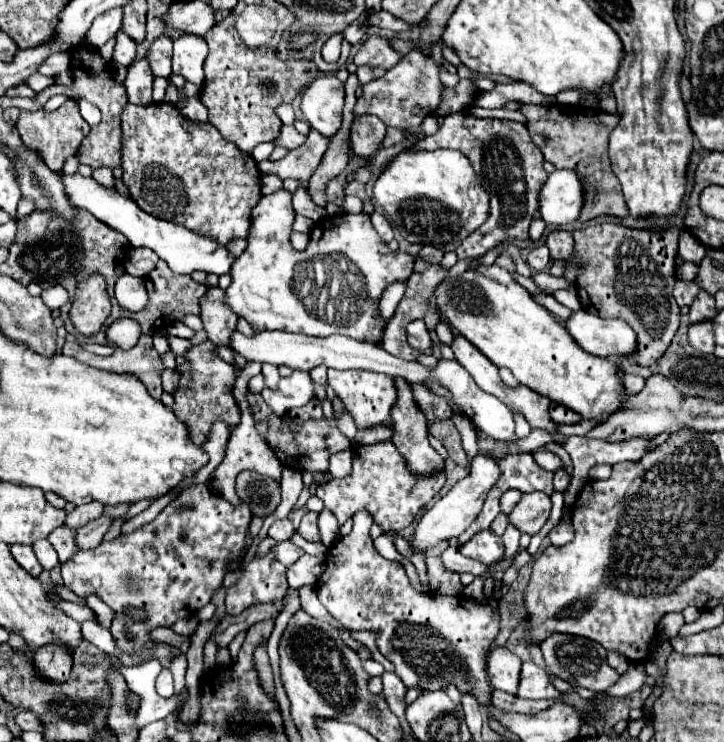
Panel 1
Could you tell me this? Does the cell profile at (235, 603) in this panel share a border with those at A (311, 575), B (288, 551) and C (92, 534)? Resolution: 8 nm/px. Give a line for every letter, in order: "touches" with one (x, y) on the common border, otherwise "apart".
A: touches (286, 577)
B: touches (277, 559)
C: apart

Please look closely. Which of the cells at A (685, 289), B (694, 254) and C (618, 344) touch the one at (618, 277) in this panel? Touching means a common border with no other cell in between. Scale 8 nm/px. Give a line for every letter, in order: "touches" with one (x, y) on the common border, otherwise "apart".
A: touches (673, 294)
B: touches (678, 242)
C: touches (616, 318)

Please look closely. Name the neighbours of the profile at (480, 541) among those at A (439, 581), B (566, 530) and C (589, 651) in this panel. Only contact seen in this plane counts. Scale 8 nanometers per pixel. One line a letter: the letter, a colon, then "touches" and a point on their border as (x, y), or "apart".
A: apart
B: apart
C: apart

